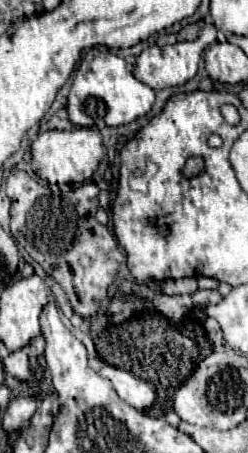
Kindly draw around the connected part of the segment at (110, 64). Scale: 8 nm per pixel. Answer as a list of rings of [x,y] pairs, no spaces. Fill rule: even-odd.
[[[92,49],[84,55],[80,69],[72,81],[72,89],[68,95],[68,117],[74,125],[80,127],[106,127],[106,125],[126,125],[144,117],[154,105],[154,89],[138,81],[134,75],[134,65],[126,59],[108,53],[104,49]]]

